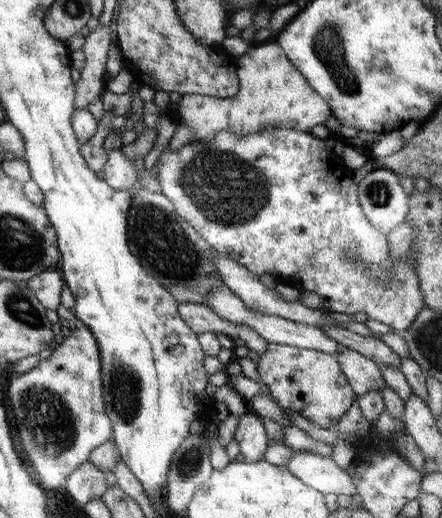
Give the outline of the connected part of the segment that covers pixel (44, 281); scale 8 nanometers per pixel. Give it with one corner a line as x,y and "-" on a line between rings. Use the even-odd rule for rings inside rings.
50,269
27,280
26,286
45,304
45,307
56,311
60,305
60,293
64,283
61,270

